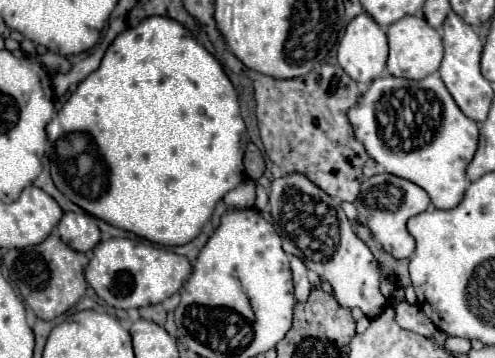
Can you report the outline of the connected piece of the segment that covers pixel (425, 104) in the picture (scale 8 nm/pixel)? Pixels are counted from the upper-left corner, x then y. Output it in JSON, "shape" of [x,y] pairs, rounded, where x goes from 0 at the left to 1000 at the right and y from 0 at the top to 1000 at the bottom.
{"shape":[[[867,207],[855,223],[766,212],[745,235],[741,257],[729,263],[729,274],[721,279],[721,296],[705,307],[701,330],[705,330],[705,346],[713,352],[713,380],[737,408],[741,430],[778,480],[851,520],[867,542],[875,575],[887,587],[911,587],[931,564],[939,525],[947,520],[939,469],[964,419],[968,363],[964,363],[964,346],[927,307],[927,296],[911,274],[887,207]]]}

